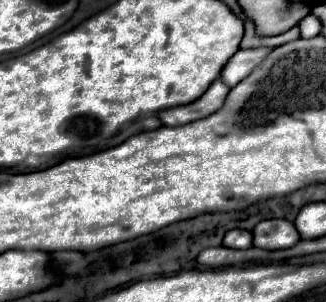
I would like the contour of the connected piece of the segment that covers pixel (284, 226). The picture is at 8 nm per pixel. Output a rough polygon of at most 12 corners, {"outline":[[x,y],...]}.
{"outline":[[263,220],[253,228],[253,246],[285,250],[299,242],[289,220]]}

